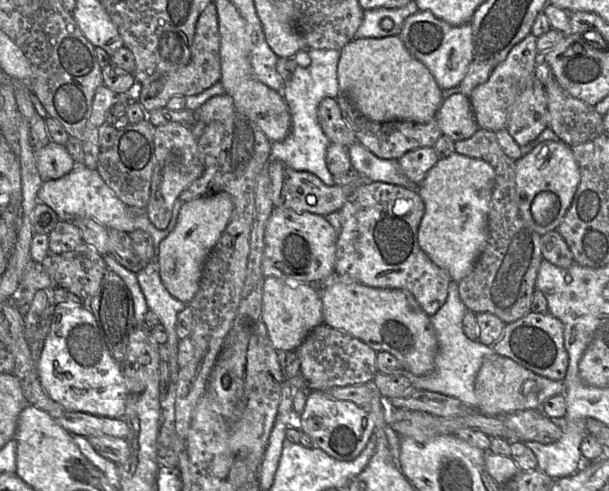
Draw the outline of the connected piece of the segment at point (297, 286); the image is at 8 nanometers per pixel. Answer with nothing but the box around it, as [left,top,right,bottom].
[262,277,323,351]

